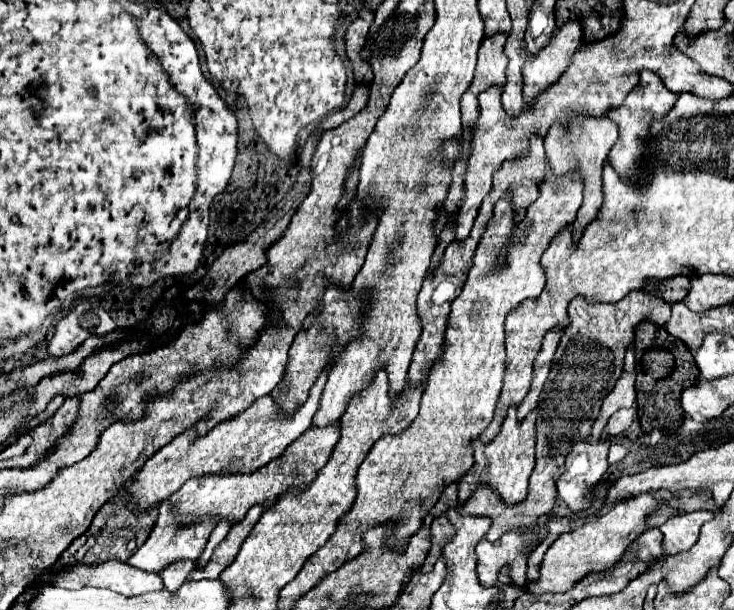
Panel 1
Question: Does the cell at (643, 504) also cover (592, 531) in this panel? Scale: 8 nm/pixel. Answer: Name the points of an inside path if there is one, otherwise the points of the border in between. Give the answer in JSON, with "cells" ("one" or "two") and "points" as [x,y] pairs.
{"cells":"one","points":[[620,525]]}

